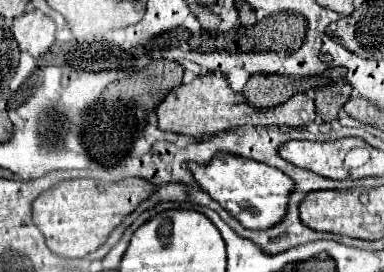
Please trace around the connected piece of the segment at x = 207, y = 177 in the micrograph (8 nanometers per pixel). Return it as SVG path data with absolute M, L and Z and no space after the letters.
M219 153L215 161L207 165L189 165L197 185L211 195L225 211L229 211L247 229L267 229L277 225L287 207L287 197L293 191L293 181L279 169L267 167L265 163L235 157L231 153Z

